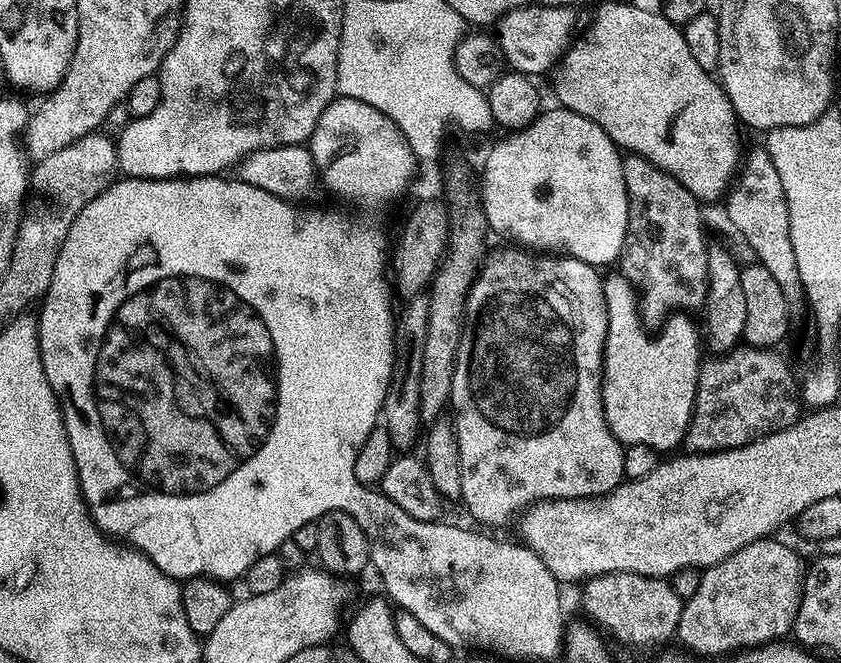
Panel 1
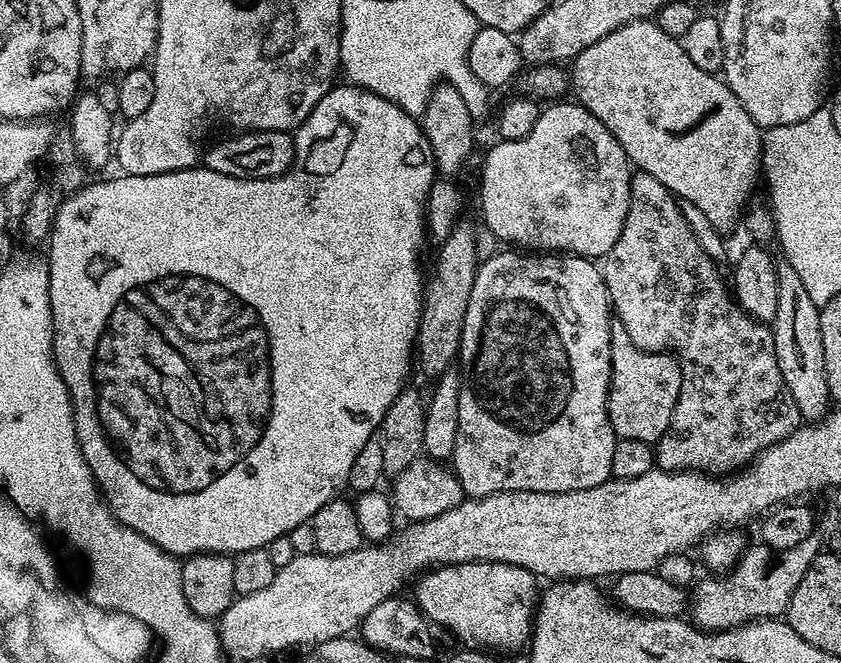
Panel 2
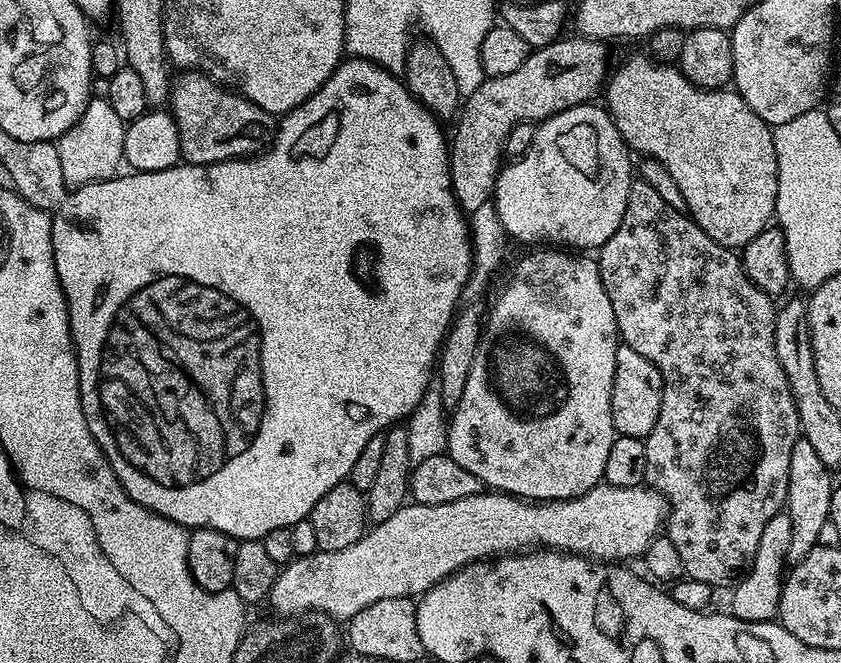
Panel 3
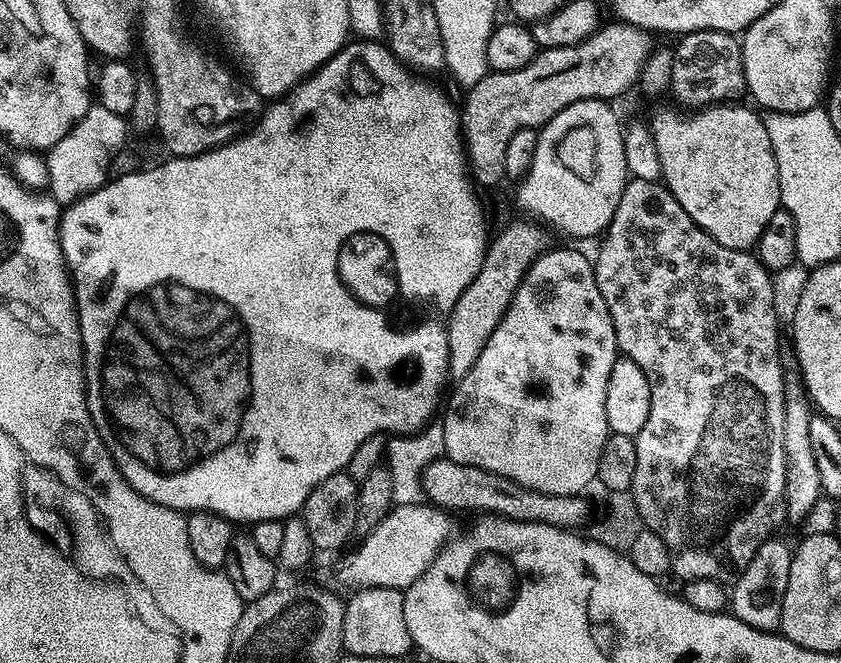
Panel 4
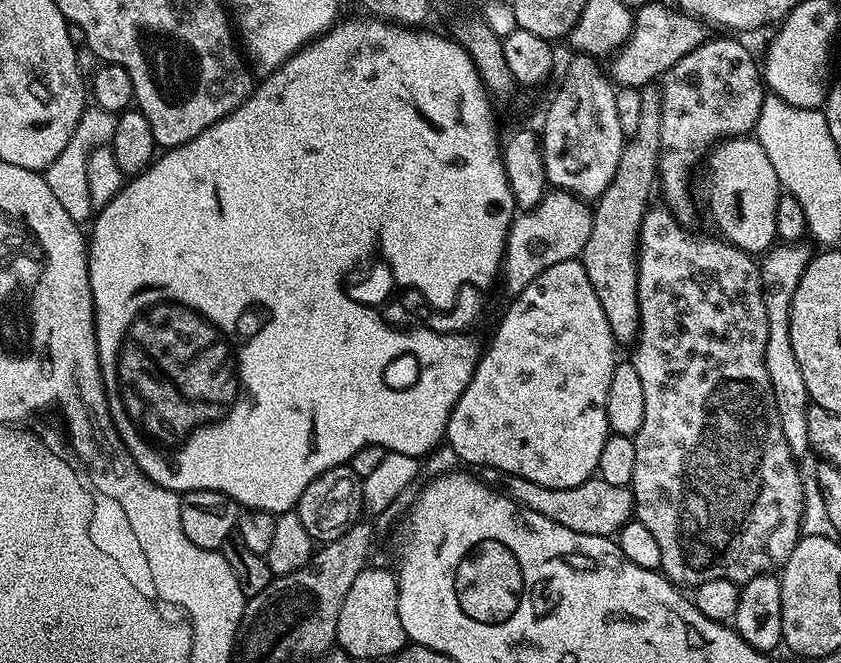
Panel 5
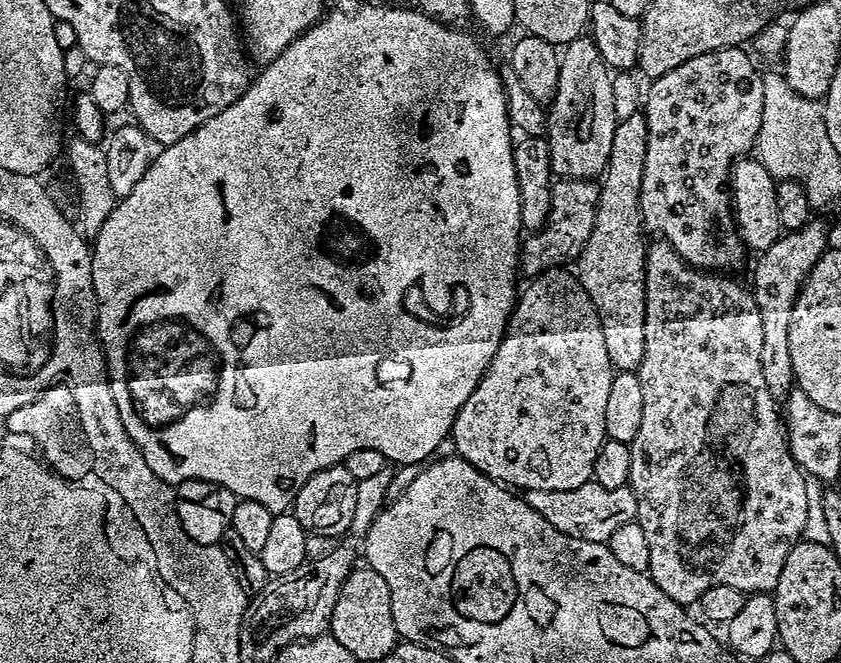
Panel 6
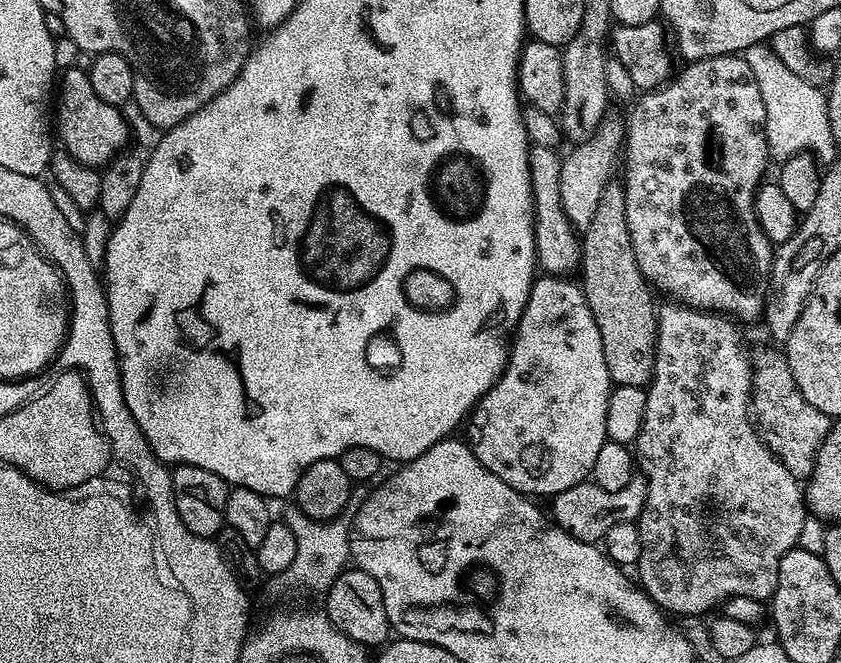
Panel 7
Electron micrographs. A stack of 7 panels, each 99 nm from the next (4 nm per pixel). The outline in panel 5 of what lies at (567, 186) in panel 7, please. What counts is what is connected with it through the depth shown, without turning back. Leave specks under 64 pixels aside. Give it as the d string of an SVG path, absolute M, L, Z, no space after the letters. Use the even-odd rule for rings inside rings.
M545 191L536 208L521 211L508 229L508 241L504 243L502 281L509 297L516 297L542 270L558 266L558 262L575 260L583 253L586 238L590 238L592 208L571 192Z

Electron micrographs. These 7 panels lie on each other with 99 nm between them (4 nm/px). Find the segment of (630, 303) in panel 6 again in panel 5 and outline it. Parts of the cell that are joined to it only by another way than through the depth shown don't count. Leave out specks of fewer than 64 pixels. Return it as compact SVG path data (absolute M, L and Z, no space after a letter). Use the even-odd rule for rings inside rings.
M648 86L641 91L642 114L638 118L638 130L627 137L624 149L618 158L618 170L610 182L610 186L595 201L592 208L592 225L590 238L586 238L586 246L582 253L582 263L586 270L586 278L590 278L590 286L594 286L594 294L598 294L598 302L602 302L602 314L606 314L606 322L612 331L612 338L617 345L631 345L640 331L640 307L638 306L638 276L636 274L636 254L640 240L640 227L645 212L649 211L648 195L654 192L654 183L658 176L658 159L660 154L660 93L655 87Z

